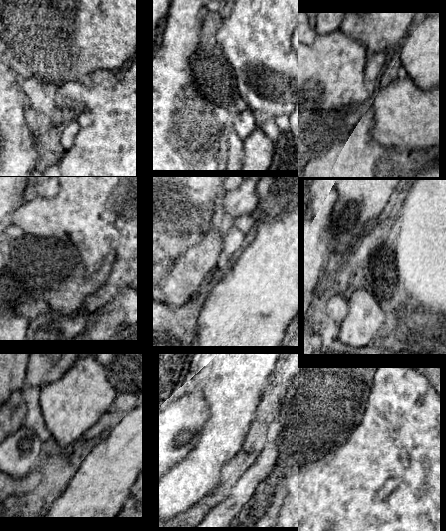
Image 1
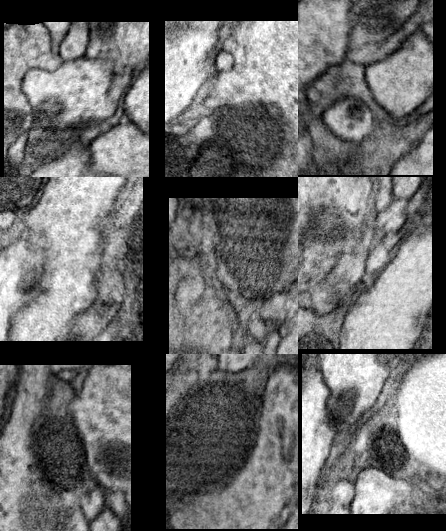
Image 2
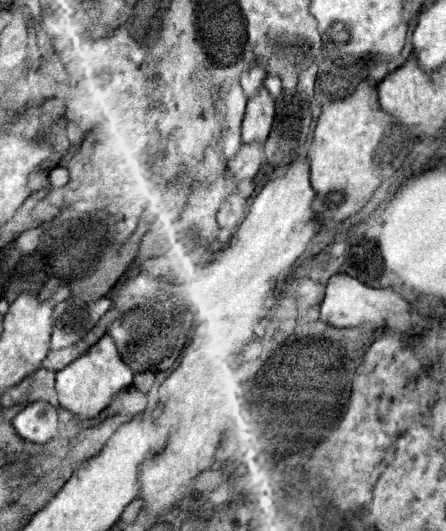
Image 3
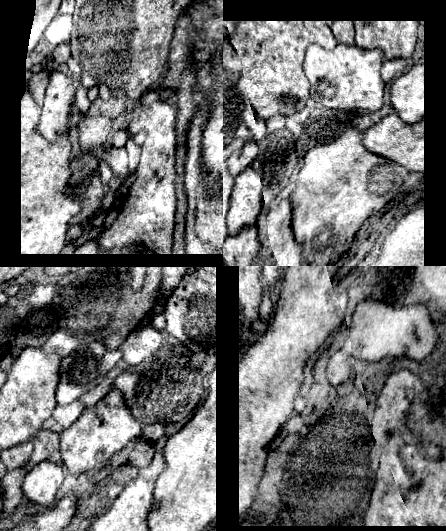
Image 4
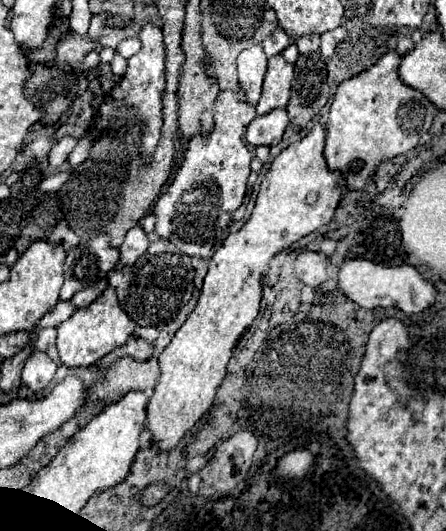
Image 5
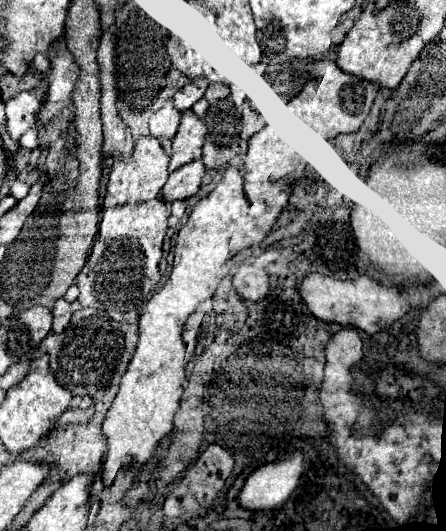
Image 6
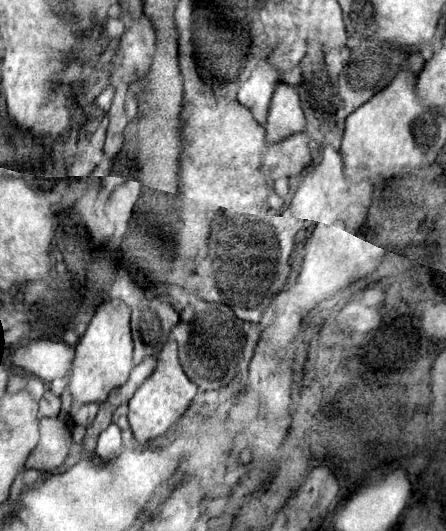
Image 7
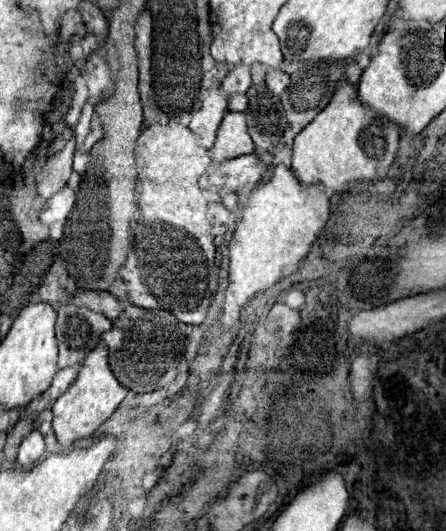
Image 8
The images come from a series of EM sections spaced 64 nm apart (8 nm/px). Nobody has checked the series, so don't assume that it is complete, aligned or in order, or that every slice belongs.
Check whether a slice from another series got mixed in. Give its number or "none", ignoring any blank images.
none

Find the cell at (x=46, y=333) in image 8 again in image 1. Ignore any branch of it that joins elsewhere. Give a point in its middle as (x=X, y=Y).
(x=3, y=367)

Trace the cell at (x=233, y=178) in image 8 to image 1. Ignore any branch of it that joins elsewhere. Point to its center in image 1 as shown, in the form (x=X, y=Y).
(x=240, y=203)

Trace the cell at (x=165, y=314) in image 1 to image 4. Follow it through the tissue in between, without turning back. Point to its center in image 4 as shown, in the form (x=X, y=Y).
(x=143, y=343)

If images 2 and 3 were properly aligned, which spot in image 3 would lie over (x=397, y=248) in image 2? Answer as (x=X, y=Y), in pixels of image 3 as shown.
(x=251, y=201)

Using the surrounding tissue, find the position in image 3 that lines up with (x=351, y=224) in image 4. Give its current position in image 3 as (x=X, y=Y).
(x=362, y=188)

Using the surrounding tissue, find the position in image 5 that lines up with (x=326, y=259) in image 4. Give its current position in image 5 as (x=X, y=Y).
(x=354, y=188)

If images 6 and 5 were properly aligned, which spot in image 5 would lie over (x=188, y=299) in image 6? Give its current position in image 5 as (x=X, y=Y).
(x=263, y=244)

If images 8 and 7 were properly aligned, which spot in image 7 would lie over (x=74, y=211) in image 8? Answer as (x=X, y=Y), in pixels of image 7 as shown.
(x=139, y=203)

